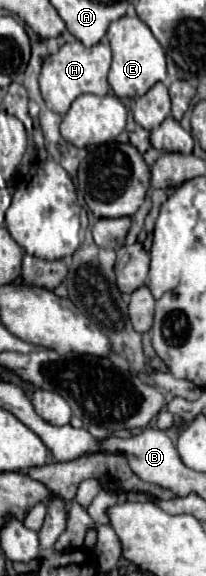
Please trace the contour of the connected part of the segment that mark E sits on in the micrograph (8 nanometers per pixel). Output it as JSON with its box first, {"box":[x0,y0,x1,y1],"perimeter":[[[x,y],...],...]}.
{"box":[108,17,166,97],"perimeter":[[[120,17],[118,21],[110,23],[108,39],[112,47],[112,65],[108,73],[108,83],[116,97],[140,97],[158,81],[166,81],[166,55],[156,37],[152,35],[150,27],[142,23],[138,17]]]}

